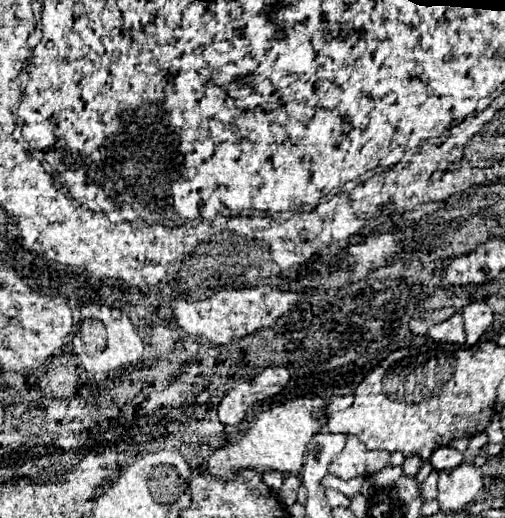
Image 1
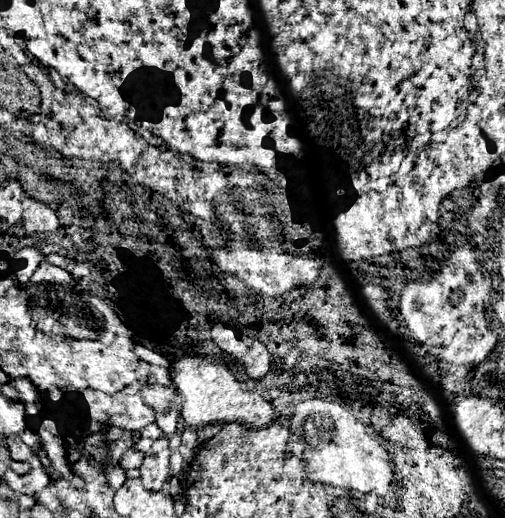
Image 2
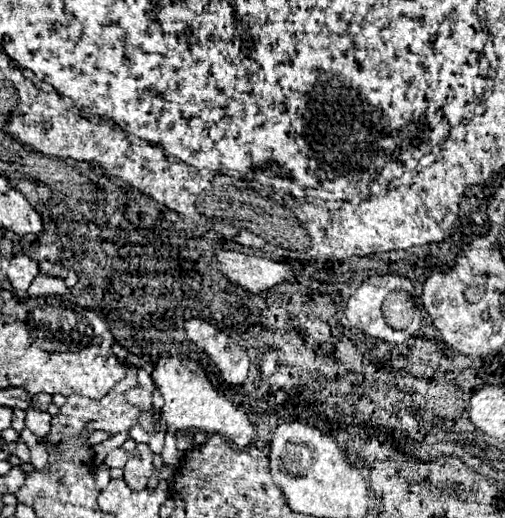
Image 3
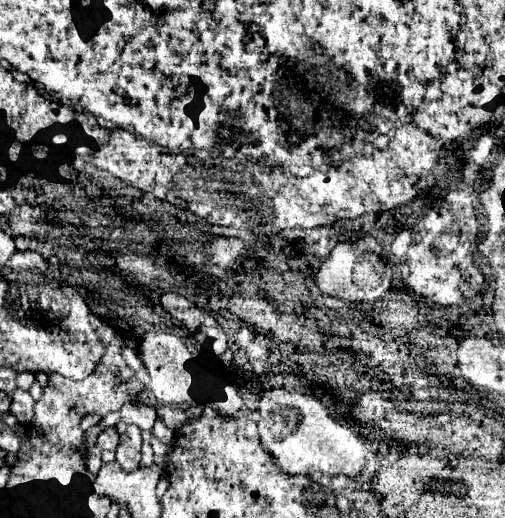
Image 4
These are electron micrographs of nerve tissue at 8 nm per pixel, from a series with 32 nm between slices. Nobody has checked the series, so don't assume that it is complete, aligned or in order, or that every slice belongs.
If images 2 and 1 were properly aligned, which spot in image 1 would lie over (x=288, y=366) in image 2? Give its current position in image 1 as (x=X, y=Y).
(x=197, y=413)

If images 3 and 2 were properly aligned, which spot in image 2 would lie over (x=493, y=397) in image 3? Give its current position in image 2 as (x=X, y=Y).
(x=478, y=406)

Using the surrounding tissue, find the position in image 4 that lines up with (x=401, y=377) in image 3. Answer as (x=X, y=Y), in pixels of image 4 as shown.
(x=380, y=338)

